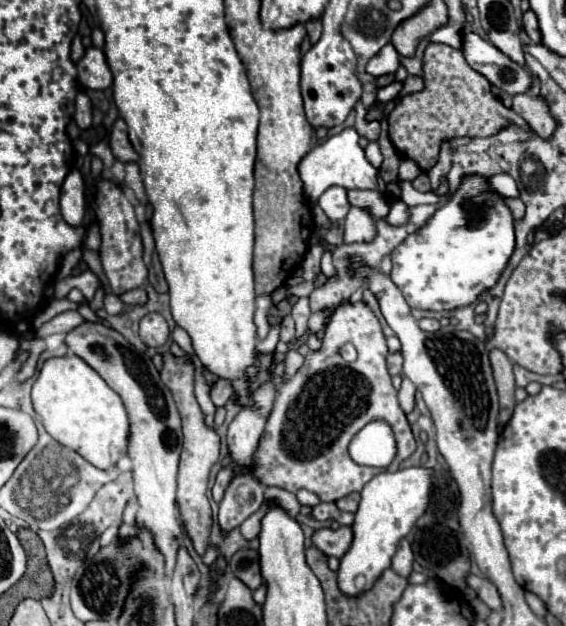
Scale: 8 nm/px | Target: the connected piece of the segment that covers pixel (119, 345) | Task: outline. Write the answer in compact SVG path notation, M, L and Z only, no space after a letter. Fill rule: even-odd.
M83 321L79 327L71 329L65 335L65 343L69 351L79 355L105 379L105 383L121 397L127 409L129 417L127 455L133 463L135 493L141 505L137 511L137 525L149 527L157 547L165 555L167 575L171 575L177 547L183 543L175 503L177 489L175 479L183 435L181 435L181 419L173 403L173 397L169 395L169 389L163 385L159 371L153 367L151 359L141 351L137 351L119 331L105 327L103 323Z

